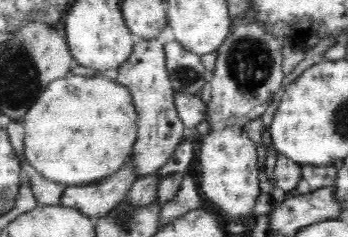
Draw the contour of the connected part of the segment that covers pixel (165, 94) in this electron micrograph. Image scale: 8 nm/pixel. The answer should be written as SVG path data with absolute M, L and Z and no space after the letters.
M157 39L137 40L128 60L114 73L116 80L130 91L137 111L137 139L131 159L138 177L158 172L189 133L175 106L175 90L165 60L164 45Z

